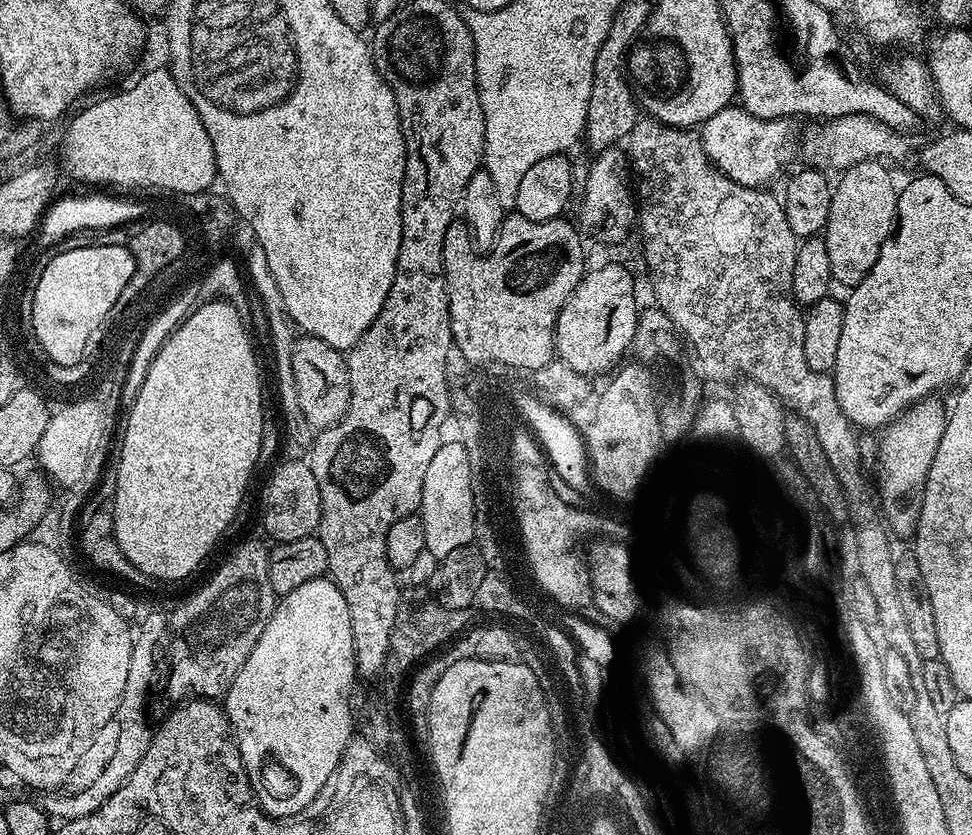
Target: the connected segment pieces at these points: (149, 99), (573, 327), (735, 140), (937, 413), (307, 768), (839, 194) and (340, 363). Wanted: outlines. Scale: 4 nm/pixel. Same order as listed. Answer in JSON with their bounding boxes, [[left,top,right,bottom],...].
[[62,67,217,197],[556,264,637,378],[699,106,798,188],[878,398,948,533],[222,578,358,818],[822,160,898,289],[291,334,349,430]]

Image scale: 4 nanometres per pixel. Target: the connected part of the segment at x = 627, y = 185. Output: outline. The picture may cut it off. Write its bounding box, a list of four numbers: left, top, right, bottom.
[578,147,638,244]

